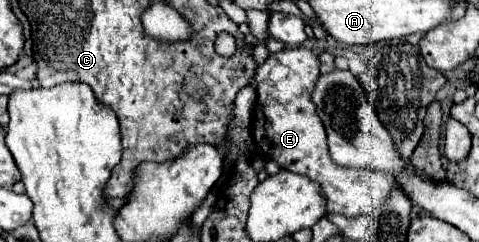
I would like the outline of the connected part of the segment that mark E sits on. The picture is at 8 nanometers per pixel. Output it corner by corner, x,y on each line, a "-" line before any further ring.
289,47
281,49
277,53
271,53
267,61
255,71
257,79
257,103
255,103
255,119
253,119
253,139
261,147
261,151
275,159
279,167
307,175
315,183
323,187
323,193
327,195
327,211
329,213
341,213
347,217
359,217
369,215
373,209
385,203
389,197
391,183
385,173
377,173
377,169
345,169
331,161
329,147
327,147
327,135
321,125
321,119
315,113
315,105
311,103
309,95
313,93
313,85
319,77
319,59
315,53
311,53
305,47

